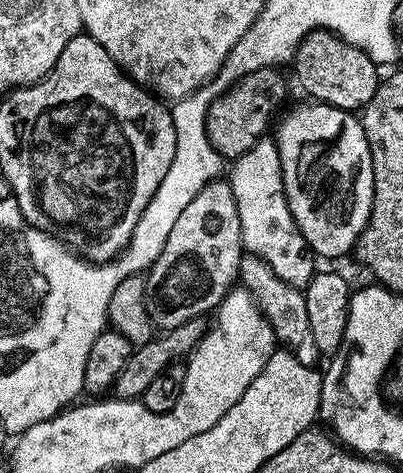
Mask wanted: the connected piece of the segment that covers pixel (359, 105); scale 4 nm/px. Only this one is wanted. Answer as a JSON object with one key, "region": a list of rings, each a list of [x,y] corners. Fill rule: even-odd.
{"region":[[[314,29],[301,40],[297,48],[295,66],[301,85],[318,102],[350,111],[364,110],[365,104],[375,95],[379,84],[379,66],[359,47],[330,33],[328,29]]]}

